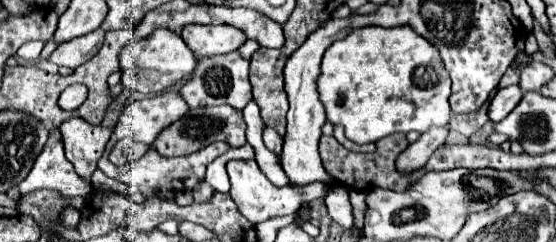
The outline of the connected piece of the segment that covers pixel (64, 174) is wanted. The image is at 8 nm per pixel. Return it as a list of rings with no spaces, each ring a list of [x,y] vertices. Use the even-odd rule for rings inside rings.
[[[52,141],[38,155],[28,177],[18,185],[22,197],[38,189],[52,189],[64,199],[74,199],[88,195],[92,185],[76,175],[72,163],[64,155],[64,145],[60,141]]]

